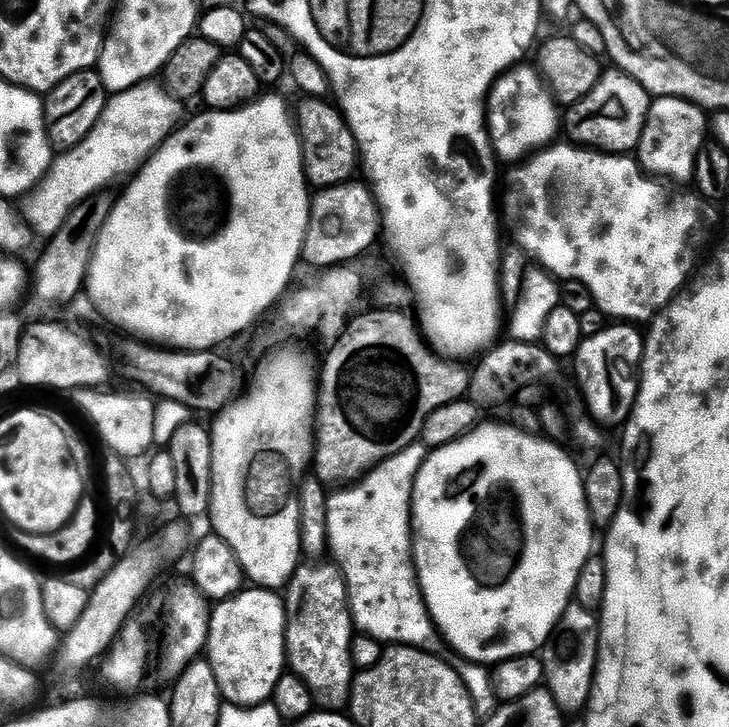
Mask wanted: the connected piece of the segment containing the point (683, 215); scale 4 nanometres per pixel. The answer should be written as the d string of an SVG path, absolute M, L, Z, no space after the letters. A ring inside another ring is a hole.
M559 142L553 143L551 146L545 147L543 150L537 151L535 154L529 155L527 159L523 162L517 163L515 165L516 168L512 173L508 176L508 181L503 181L502 184L502 192L504 188L504 212L502 208L502 220L506 225L508 223L508 228L512 231L512 236L517 240L518 243L521 244L522 247L525 248L526 251L529 252L530 255L533 256L535 263L539 265L539 267L543 268L545 272L552 273L553 276L559 278L561 281L566 280L577 280L578 282L582 282L585 284L590 290L590 294L592 295L592 302L595 307L599 308L601 312L604 313L605 317L615 318L620 322L640 322L636 320L645 320L645 322L651 322L656 319L657 314L660 313L662 309L666 307L666 305L672 303L673 300L676 299L677 296L681 295L685 291L684 283L688 280L688 275L692 272L692 267L696 264L696 252L692 249L692 239L696 236L696 231L700 228L700 219L704 216L704 207L706 207L705 201L701 199L699 195L691 187L681 186L679 183L673 182L667 178L657 178L655 175L649 174L631 155L628 154L613 154L611 152L602 152L599 150L593 150L587 146L577 146L575 143L567 142L568 144L558 144Z

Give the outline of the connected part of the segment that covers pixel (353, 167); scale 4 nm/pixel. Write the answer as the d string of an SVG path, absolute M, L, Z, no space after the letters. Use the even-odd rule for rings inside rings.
M308 98L298 112L298 131L304 141L304 172L308 175L308 183L313 189L333 188L339 184L347 184L358 172L361 163L360 147L356 144L354 134L350 130L344 113L339 107L332 108L324 98Z

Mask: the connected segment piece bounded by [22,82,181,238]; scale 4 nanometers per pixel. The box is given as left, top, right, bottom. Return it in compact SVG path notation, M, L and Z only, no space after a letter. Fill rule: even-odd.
M154 83L136 84L125 92L115 93L102 110L102 118L98 118L94 130L90 130L90 134L86 134L86 138L78 142L78 146L61 151L53 159L52 166L44 179L23 201L25 204L24 208L22 207L22 215L35 233L40 235L41 232L44 238L52 237L66 222L68 215L84 200L91 200L97 194L103 193L100 191L110 187L115 180L127 181L135 176L147 164L148 159L156 153L157 148L161 148L164 141L176 131L178 127L176 119L180 116L181 105L168 92L165 92L159 83Z

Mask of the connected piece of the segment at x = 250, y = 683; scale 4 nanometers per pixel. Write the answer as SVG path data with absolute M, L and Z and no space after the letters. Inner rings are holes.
M249 587L211 609L206 659L218 678L221 697L229 705L250 708L271 701L278 678L286 671L284 631L288 625L286 604L275 591Z

